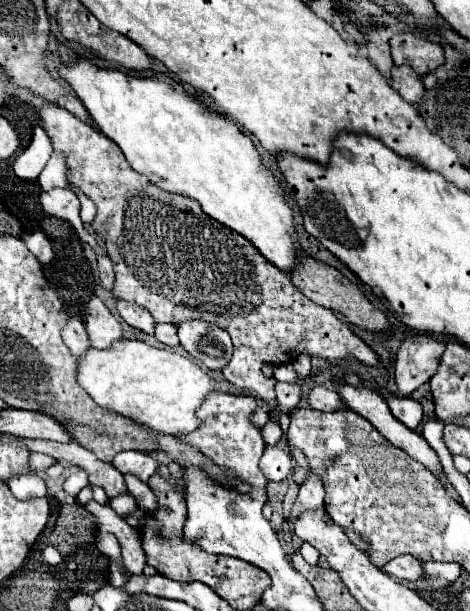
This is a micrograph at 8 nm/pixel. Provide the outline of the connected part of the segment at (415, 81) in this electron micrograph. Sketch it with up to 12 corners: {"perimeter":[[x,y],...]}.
{"perimeter":[[392,67],[392,85],[412,105],[424,99],[424,83],[412,67]]}

